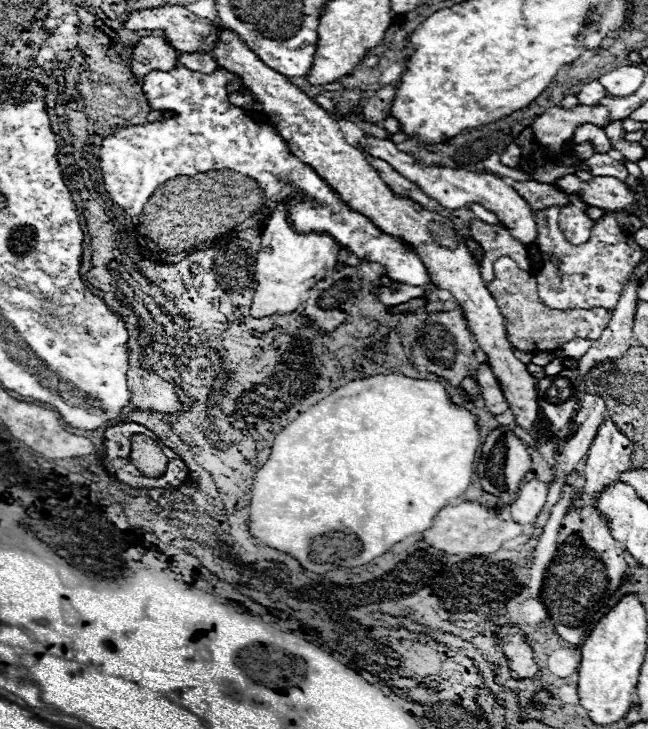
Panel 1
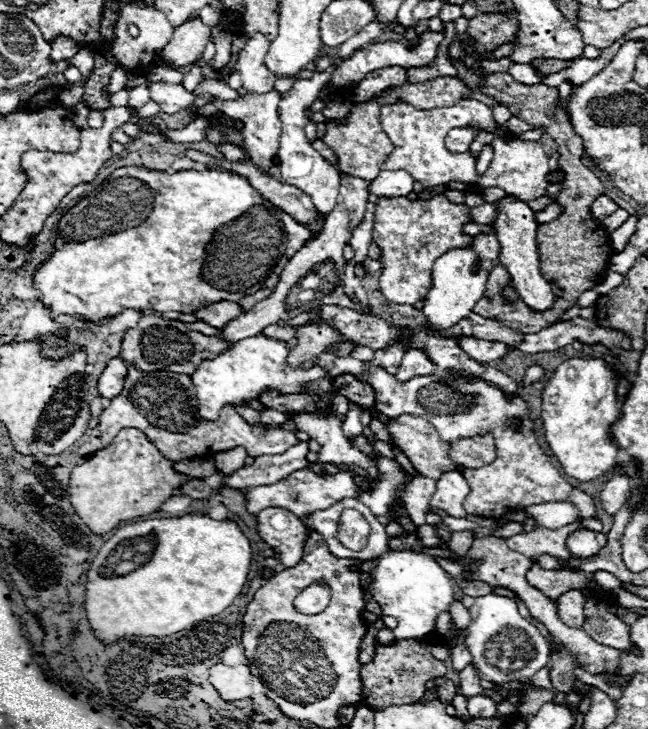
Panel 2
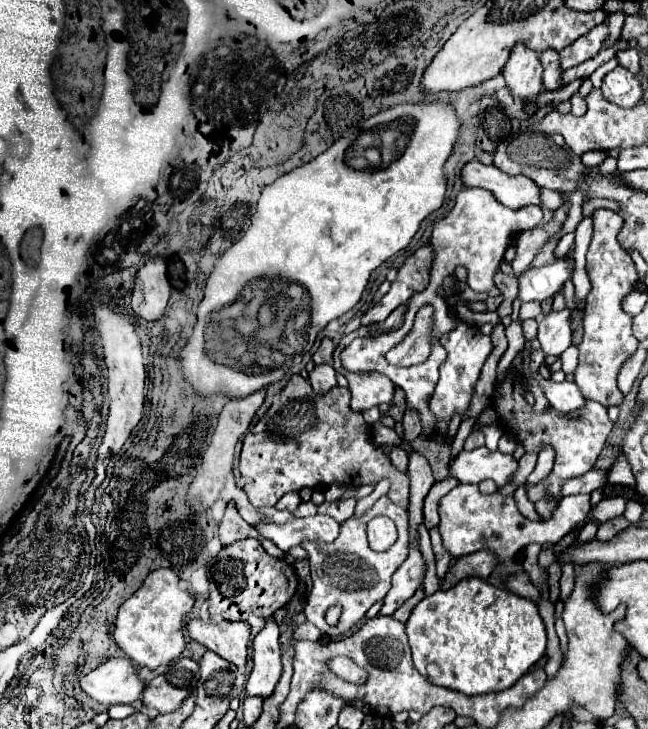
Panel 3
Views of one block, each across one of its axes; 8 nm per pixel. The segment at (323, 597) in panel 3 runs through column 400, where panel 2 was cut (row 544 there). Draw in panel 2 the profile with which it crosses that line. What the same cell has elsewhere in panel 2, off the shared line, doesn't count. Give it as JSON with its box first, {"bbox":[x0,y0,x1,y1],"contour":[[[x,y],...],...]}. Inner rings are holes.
{"bbox":[506,524,582,558],"contour":[[[568,524],[568,526],[562,526],[562,528],[556,528],[556,530],[548,530],[548,528],[538,528],[530,534],[518,534],[518,536],[512,536],[506,540],[506,544],[528,556],[528,558],[536,558],[538,554],[542,552],[548,552],[548,554],[554,554],[554,556],[562,556],[562,558],[568,558],[570,552],[564,544],[564,540],[568,538],[570,532],[574,532],[576,528],[582,528],[580,524]]]}

